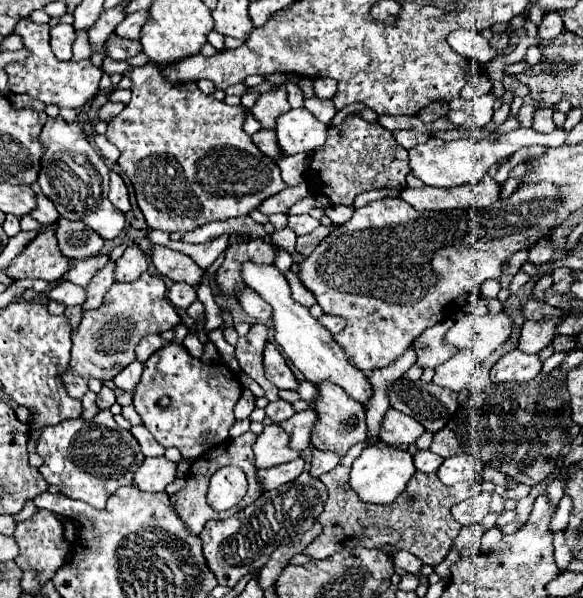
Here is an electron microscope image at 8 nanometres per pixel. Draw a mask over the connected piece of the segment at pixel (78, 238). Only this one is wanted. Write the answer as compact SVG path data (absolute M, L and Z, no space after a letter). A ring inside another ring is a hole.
M64 218L58 220L56 236L62 254L70 260L84 260L88 256L96 256L106 242L94 230L88 230L84 222L70 222Z

